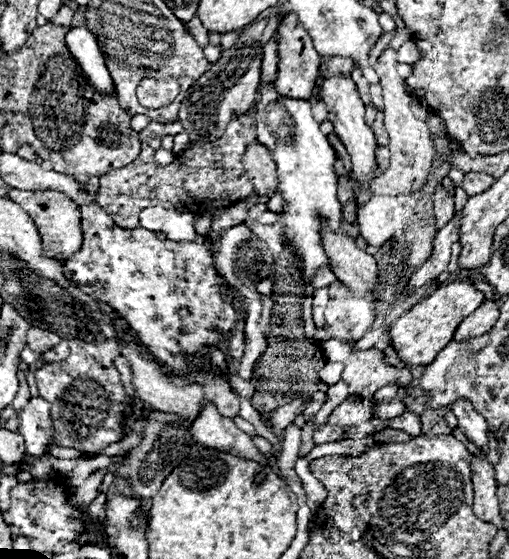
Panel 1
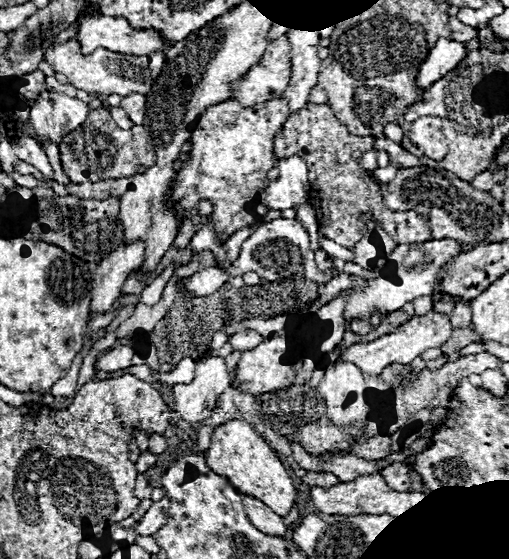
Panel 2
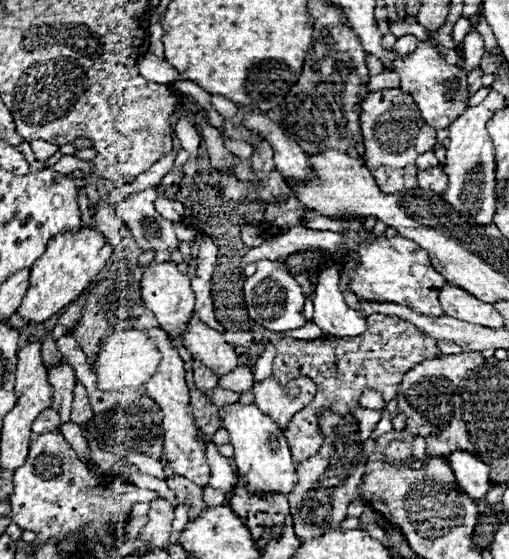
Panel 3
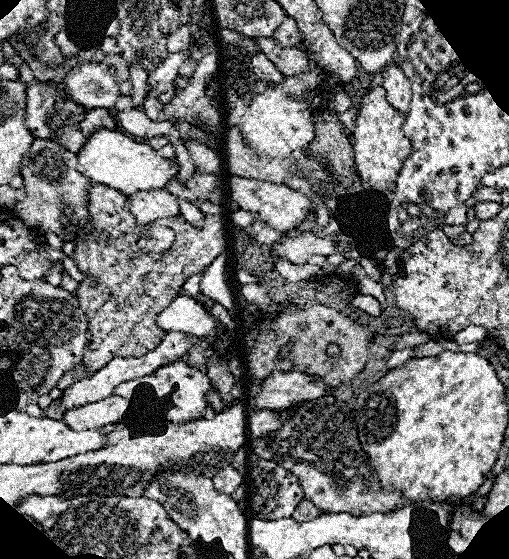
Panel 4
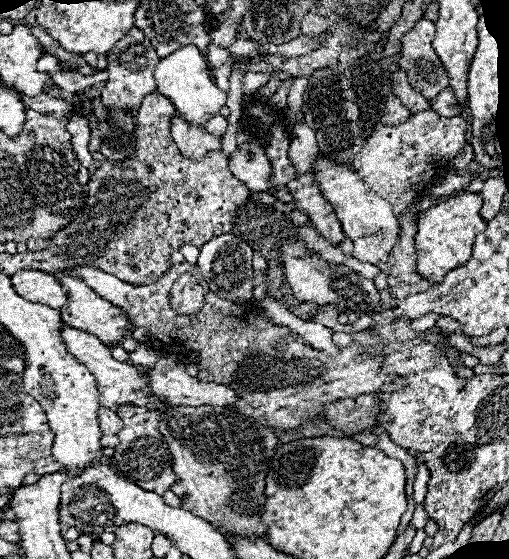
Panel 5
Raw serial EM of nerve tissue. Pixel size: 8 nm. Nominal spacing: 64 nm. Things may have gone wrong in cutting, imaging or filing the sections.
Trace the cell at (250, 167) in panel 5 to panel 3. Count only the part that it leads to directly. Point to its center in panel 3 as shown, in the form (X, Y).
(203, 343)

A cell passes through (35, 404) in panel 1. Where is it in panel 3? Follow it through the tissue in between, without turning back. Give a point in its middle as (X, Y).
(442, 89)

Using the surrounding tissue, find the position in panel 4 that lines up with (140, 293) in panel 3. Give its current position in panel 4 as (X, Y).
(309, 187)

